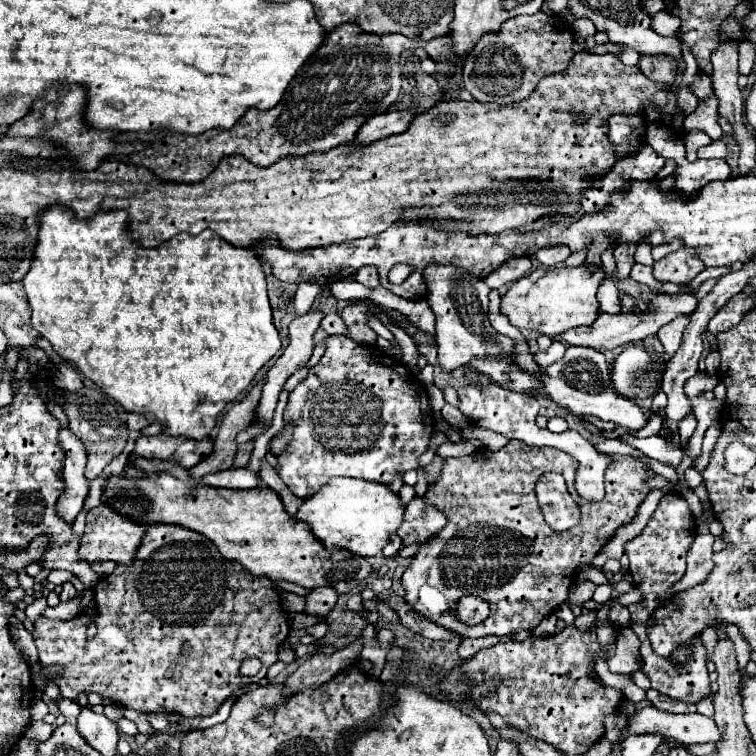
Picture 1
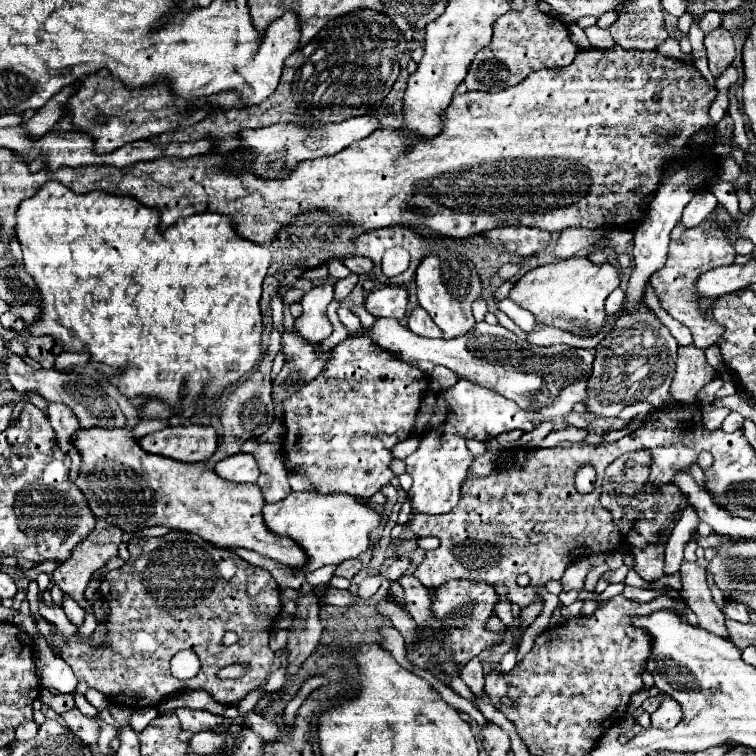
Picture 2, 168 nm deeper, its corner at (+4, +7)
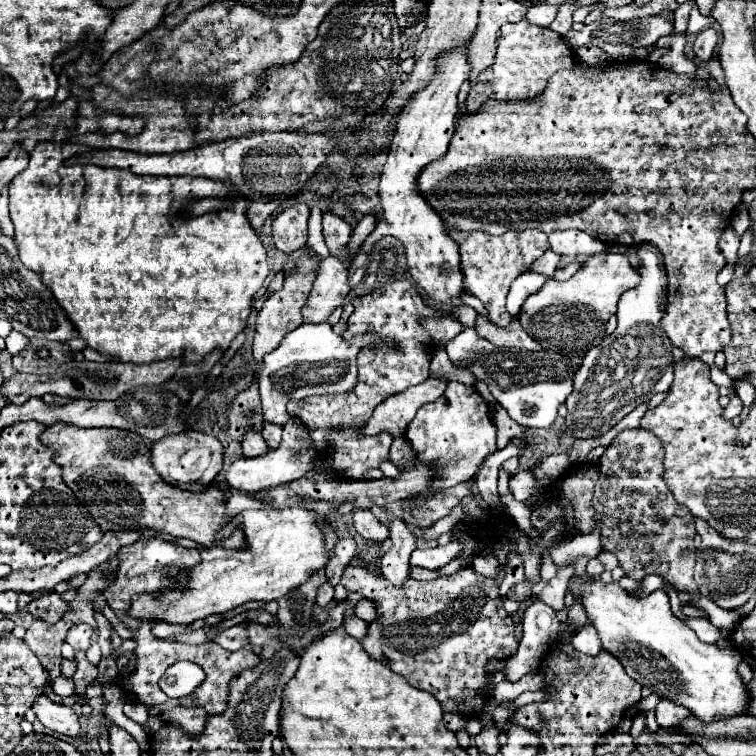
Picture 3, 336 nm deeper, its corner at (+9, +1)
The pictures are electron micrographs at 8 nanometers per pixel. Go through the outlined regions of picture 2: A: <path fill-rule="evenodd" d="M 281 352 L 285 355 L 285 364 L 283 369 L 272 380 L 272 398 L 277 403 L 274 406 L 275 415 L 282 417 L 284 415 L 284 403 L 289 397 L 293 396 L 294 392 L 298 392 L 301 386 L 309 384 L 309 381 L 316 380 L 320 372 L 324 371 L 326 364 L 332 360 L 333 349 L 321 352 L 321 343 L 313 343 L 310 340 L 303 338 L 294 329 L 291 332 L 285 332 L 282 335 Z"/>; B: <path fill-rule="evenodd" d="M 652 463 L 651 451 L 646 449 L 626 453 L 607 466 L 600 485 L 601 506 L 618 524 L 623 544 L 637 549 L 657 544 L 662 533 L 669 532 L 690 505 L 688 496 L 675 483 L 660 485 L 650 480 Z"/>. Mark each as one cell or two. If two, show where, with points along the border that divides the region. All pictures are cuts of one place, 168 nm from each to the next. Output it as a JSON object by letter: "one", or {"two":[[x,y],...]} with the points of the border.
{"A":"one","B":"one"}

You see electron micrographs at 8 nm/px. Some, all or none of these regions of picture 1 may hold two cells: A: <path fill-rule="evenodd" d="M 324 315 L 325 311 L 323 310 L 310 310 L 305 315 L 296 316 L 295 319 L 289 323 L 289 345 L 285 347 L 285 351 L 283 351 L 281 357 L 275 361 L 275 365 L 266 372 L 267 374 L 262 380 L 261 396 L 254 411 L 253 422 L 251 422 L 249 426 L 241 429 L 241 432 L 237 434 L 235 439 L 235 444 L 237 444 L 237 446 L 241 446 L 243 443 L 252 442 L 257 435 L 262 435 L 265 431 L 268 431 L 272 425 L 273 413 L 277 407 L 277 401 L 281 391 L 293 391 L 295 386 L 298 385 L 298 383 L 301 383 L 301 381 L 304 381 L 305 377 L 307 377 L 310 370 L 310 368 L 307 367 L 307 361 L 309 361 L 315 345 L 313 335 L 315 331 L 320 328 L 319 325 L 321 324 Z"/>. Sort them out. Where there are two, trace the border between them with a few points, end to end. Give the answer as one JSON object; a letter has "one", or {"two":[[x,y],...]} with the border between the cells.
{"A":{"two":[[306,366],[297,369],[284,382],[282,387],[284,389]]}}

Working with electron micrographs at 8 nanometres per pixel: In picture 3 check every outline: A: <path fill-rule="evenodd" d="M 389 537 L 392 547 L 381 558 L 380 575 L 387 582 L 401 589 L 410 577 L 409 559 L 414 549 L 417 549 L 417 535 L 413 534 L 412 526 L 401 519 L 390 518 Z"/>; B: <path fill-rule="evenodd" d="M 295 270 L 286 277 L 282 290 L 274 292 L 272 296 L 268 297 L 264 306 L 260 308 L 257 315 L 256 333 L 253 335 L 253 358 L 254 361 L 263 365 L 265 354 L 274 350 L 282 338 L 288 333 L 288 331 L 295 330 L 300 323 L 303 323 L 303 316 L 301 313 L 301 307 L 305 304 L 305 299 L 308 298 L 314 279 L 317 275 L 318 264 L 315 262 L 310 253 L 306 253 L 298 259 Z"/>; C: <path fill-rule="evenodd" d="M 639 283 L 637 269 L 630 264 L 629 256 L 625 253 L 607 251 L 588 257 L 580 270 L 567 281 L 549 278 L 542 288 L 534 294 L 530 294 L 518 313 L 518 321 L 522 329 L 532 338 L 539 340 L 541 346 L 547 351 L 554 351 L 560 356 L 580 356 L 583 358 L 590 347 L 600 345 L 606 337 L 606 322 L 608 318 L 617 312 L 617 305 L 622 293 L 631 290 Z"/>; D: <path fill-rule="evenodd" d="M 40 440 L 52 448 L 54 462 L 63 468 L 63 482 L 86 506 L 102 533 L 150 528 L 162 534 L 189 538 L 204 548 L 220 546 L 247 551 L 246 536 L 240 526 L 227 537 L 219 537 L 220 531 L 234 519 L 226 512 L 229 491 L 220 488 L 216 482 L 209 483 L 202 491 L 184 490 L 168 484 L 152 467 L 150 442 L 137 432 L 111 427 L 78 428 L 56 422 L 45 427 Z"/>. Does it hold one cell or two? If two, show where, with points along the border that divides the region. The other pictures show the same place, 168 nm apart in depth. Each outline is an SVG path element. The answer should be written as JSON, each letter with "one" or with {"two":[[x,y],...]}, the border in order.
{"A":"one","B":"one","C":"one","D":"one"}

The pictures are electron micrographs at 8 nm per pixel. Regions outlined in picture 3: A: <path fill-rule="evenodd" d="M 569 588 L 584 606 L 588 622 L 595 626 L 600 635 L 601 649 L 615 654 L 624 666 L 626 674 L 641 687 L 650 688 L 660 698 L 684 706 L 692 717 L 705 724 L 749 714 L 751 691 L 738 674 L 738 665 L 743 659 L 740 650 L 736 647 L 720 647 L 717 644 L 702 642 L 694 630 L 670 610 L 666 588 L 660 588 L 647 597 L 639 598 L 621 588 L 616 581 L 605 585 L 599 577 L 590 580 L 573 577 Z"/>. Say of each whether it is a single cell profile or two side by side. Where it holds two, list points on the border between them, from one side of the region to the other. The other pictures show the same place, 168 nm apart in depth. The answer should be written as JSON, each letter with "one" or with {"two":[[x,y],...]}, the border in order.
{"A":"one"}

